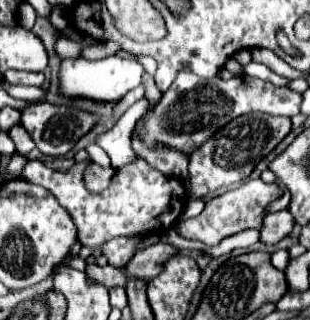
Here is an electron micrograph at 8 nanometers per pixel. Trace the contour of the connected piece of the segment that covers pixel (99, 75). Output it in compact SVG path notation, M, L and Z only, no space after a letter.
M110 56L96 62L86 58L62 60L60 86L62 86L62 94L68 98L82 96L82 98L94 98L94 100L120 100L124 94L128 94L130 90L142 84L142 74L144 74L144 68L132 58Z

